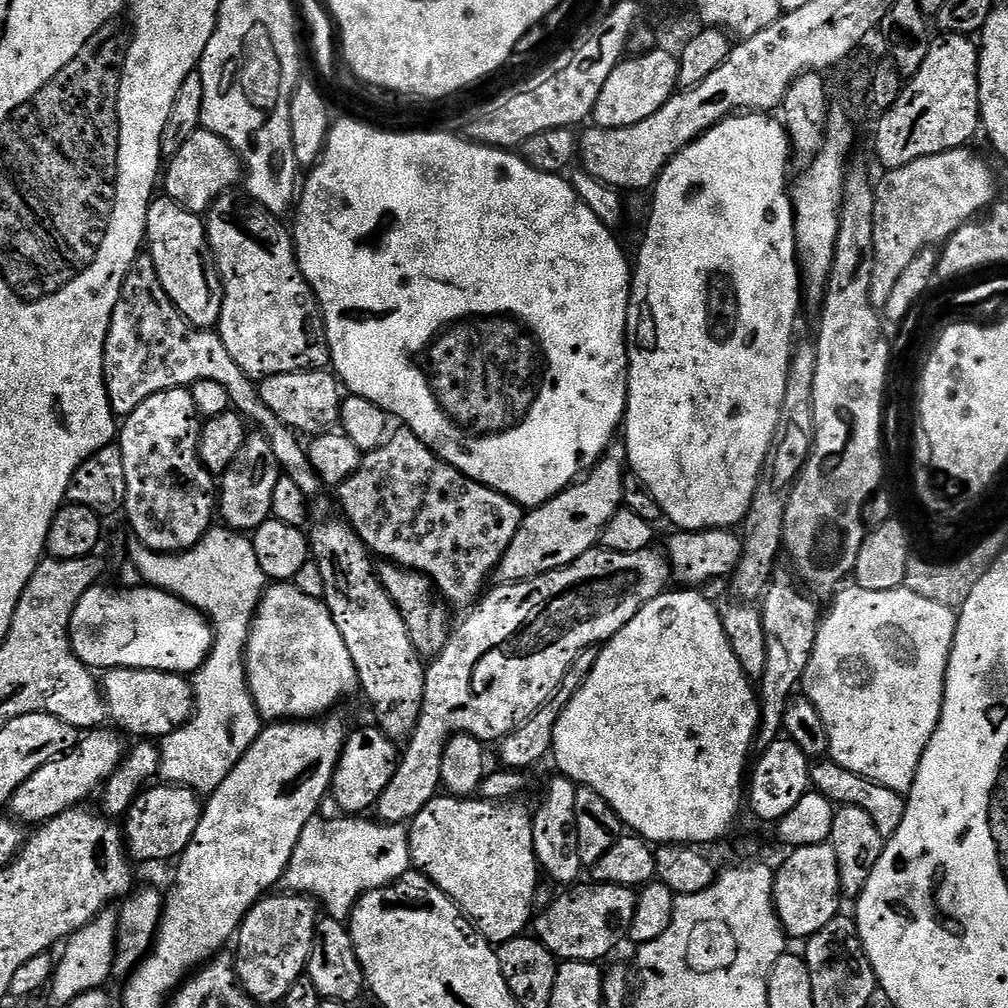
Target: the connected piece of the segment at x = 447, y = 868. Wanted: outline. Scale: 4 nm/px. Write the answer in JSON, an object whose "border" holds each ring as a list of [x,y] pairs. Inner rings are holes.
{"border":[[[437,794],[410,821],[408,828],[413,865],[458,905],[461,913],[476,925],[480,935],[485,936],[493,946],[505,944],[507,940],[521,935],[527,929],[524,928],[527,924],[529,927],[534,916],[532,899],[542,879],[541,866],[537,863],[534,848],[533,809],[516,803],[520,802]]]}

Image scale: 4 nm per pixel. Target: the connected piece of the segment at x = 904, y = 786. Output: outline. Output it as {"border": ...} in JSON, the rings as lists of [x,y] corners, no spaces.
{"border":[[[859,586],[848,587],[841,587],[835,593],[836,601],[833,602],[832,609],[829,612],[827,609],[826,615],[823,617],[820,633],[816,635],[816,645],[812,651],[812,657],[806,666],[802,692],[821,715],[822,724],[825,726],[829,738],[827,755],[835,764],[846,766],[846,770],[854,770],[854,774],[862,774],[862,778],[866,778],[870,782],[881,784],[901,794],[907,794],[912,789],[913,782],[916,781],[916,771],[922,762],[922,754],[926,750],[942,714],[946,670],[948,669],[948,659],[952,653],[952,643],[956,637],[958,612],[957,609],[950,606],[942,606],[942,602],[930,602],[930,598],[922,598],[922,594],[914,594],[906,586],[894,590],[866,590]]]}

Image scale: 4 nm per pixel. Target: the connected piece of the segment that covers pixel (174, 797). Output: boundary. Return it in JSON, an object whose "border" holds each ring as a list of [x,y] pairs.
{"border":[[[148,786],[140,792],[128,808],[122,820],[122,831],[126,841],[129,857],[139,860],[175,861],[190,846],[194,830],[198,830],[202,811],[201,797],[193,788],[179,786]]]}

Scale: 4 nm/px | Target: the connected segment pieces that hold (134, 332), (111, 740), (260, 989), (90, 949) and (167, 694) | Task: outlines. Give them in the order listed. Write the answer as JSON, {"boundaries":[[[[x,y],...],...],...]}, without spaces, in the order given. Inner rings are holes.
{"boundaries":[[[[141,254],[130,266],[122,282],[122,294],[114,306],[112,321],[104,343],[104,385],[112,403],[112,411],[117,417],[129,416],[146,398],[171,388],[188,388],[202,380],[218,382],[226,386],[232,399],[232,408],[251,422],[274,449],[278,466],[283,475],[298,482],[302,494],[310,498],[322,491],[322,485],[314,466],[310,466],[305,441],[296,437],[296,432],[283,420],[280,412],[270,410],[262,402],[262,394],[257,381],[247,376],[230,358],[230,350],[222,342],[219,331],[196,328],[170,302],[152,257]]],[[[92,730],[81,735],[72,749],[34,770],[34,774],[18,786],[12,795],[10,812],[21,825],[39,826],[58,818],[58,814],[83,805],[87,796],[96,796],[103,789],[126,755],[126,745],[114,733],[104,731]]],[[[269,894],[249,910],[240,924],[239,932],[234,937],[235,948],[237,947],[234,967],[237,976],[240,977],[240,984],[250,999],[256,1000],[262,1006],[279,1005],[284,999],[286,990],[290,990],[290,986],[294,986],[294,982],[298,982],[298,978],[305,975],[308,959],[312,953],[317,919],[318,905],[311,896]]],[[[105,910],[98,913],[82,930],[72,933],[63,941],[64,953],[58,956],[55,972],[52,973],[50,993],[56,1004],[70,1006],[76,998],[87,992],[95,992],[105,987],[108,979],[113,979],[114,954],[116,953],[117,913]]],[[[112,668],[102,676],[108,715],[134,738],[163,738],[188,723],[194,715],[191,683],[183,675],[152,669]]]]}

